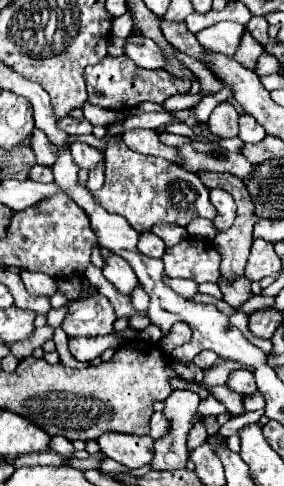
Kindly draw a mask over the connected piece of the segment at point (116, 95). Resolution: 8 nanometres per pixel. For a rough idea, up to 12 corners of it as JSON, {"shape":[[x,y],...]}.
{"shape":[[130,57],[84,69],[88,101],[134,109],[190,93],[188,79],[140,69]]}

